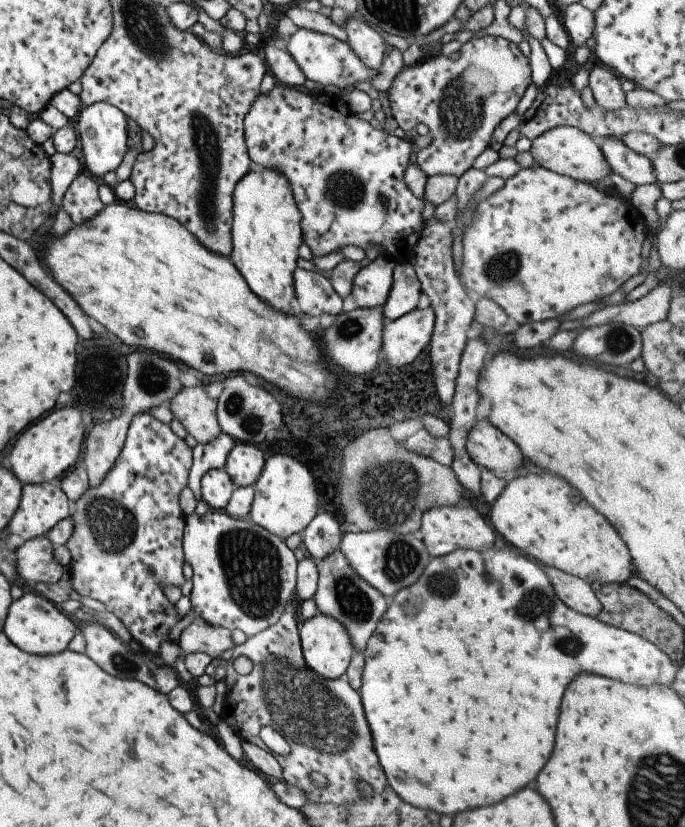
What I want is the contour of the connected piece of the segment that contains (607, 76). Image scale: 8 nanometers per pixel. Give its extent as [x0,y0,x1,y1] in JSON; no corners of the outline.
[588,68,626,111]

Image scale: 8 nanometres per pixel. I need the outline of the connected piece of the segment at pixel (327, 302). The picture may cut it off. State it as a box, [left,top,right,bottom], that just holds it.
[293,268,342,316]

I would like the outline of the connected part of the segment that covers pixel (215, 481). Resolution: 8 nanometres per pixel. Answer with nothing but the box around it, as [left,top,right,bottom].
[201,467,234,512]

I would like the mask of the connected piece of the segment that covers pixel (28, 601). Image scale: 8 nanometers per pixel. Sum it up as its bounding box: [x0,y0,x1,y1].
[1,592,77,656]

